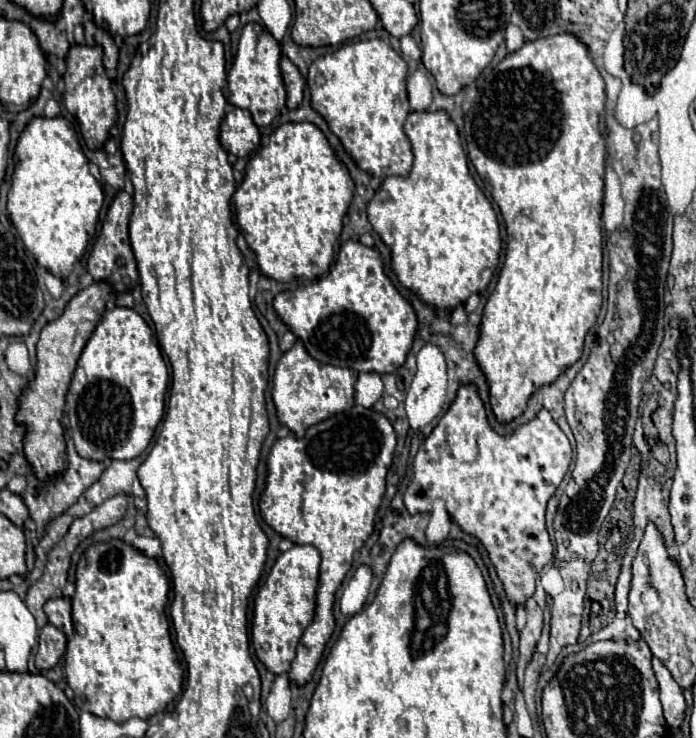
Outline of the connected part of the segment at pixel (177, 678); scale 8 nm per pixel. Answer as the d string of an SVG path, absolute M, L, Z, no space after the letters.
M111 540L109 544L95 544L91 548L85 550L83 558L77 564L77 580L75 580L75 594L73 594L73 626L75 626L75 634L73 638L67 642L67 652L65 652L65 678L67 684L71 686L73 694L75 694L75 706L83 712L95 714L99 718L107 718L113 722L127 722L131 718L141 718L141 720L149 720L151 716L163 712L167 708L167 704L171 704L179 692L181 692L181 682L183 682L183 668L179 664L177 652L173 648L171 642L171 634L169 634L169 618L167 618L167 602L169 602L169 582L165 572L159 568L159 564L153 558L143 556L141 552L137 552L135 548L131 548L129 544L125 544L123 540Z

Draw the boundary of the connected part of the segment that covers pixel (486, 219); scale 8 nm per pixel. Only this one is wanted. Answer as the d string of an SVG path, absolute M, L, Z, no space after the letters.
M411 112L405 122L405 134L413 152L411 174L407 178L385 178L369 202L367 218L391 250L391 270L399 284L435 310L453 310L471 294L481 294L489 286L501 252L499 222L489 200L469 174L457 128L445 112Z

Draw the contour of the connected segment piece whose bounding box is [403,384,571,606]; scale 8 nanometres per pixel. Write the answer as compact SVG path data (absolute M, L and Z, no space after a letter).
M469 384L469 386L461 386L459 392L457 392L455 402L453 402L451 408L441 416L441 420L437 422L437 426L433 428L433 432L429 434L429 438L421 444L421 448L419 448L415 460L413 460L413 478L411 478L411 482L409 482L407 490L405 490L405 496L403 496L403 498L405 498L405 508L409 510L409 514L431 512L431 510L433 510L433 506L431 506L433 500L435 500L435 498L443 498L443 500L445 500L445 508L447 508L451 520L453 520L463 532L467 532L469 536L477 538L477 540L485 546L485 550L487 550L487 554L489 554L489 560L491 560L491 564L495 566L499 580L503 582L503 590L505 590L507 600L509 600L513 606L525 606L525 602L527 602L527 600L531 598L531 594L535 592L535 578L537 578L539 570L553 560L553 548L551 548L551 542L549 542L549 534L547 534L547 530L545 530L545 508L547 508L547 500L555 494L557 486L561 484L561 480L563 480L563 476L565 476L569 464L571 464L571 444L569 444L567 436L563 434L563 430L553 422L553 418L551 418L551 414L549 414L547 410L541 410L529 424L521 426L521 428L515 430L511 436L503 438L503 436L497 436L497 434L489 428L487 416L485 416L485 406L483 406L481 398L477 396L475 388L473 388L471 384Z

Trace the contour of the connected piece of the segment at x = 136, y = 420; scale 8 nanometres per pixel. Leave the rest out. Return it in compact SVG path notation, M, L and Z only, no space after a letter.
M113 308L103 314L95 326L83 354L77 362L69 394L67 394L67 418L71 438L77 452L91 460L131 460L137 458L149 444L165 408L167 392L167 366L163 362L159 346L153 342L153 332L145 320L129 308Z

